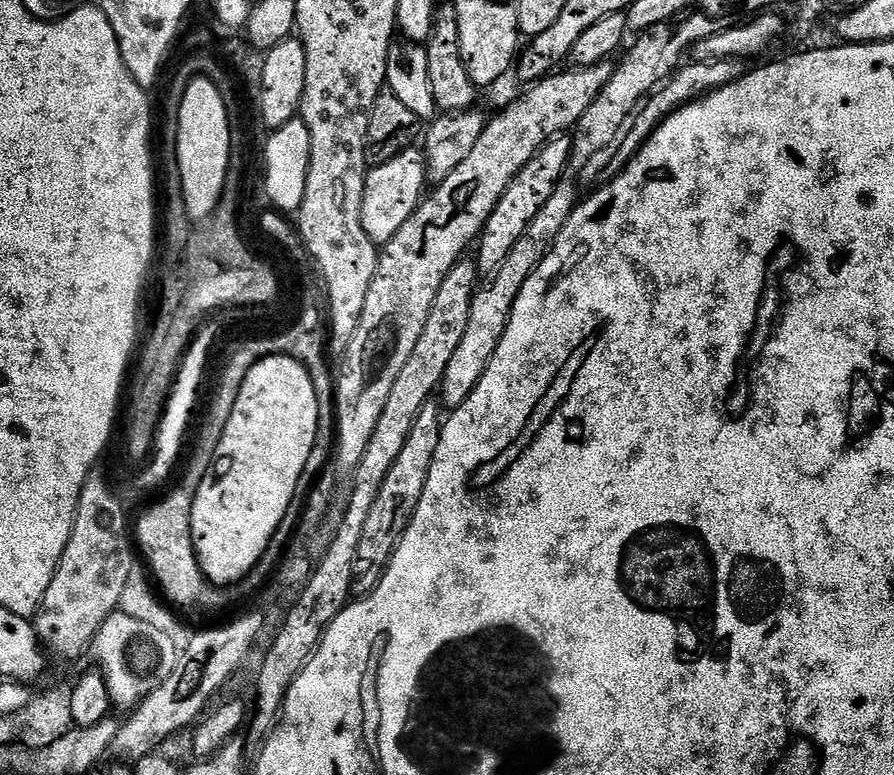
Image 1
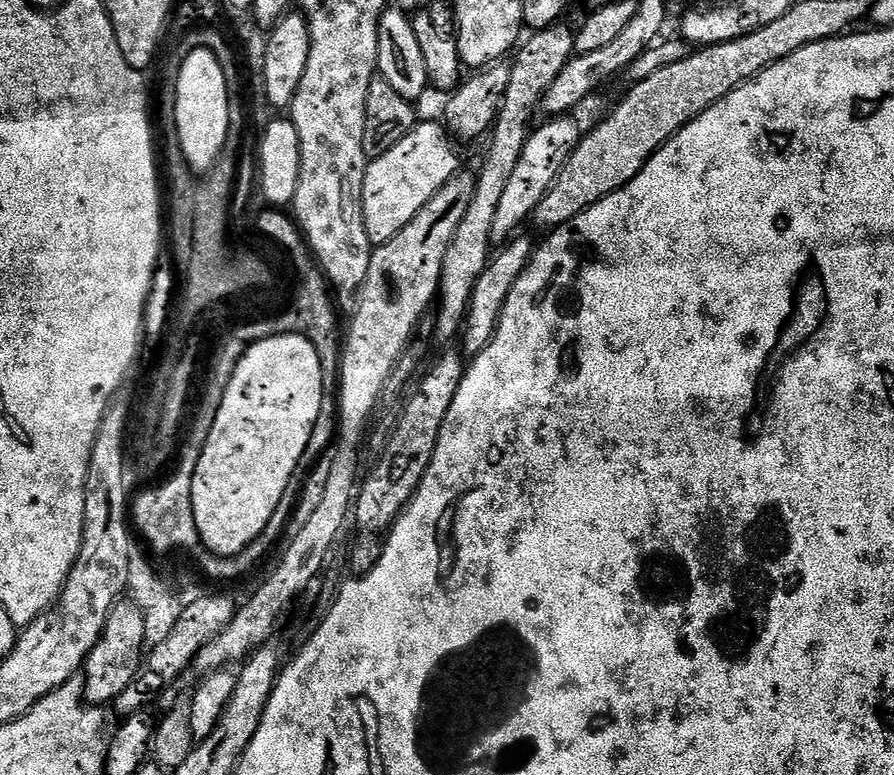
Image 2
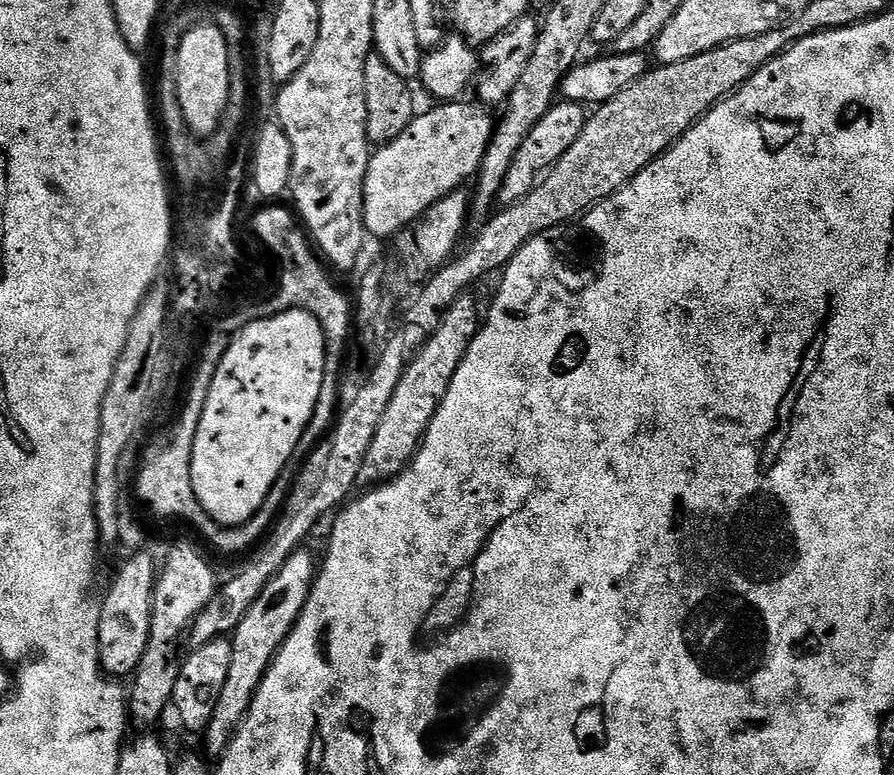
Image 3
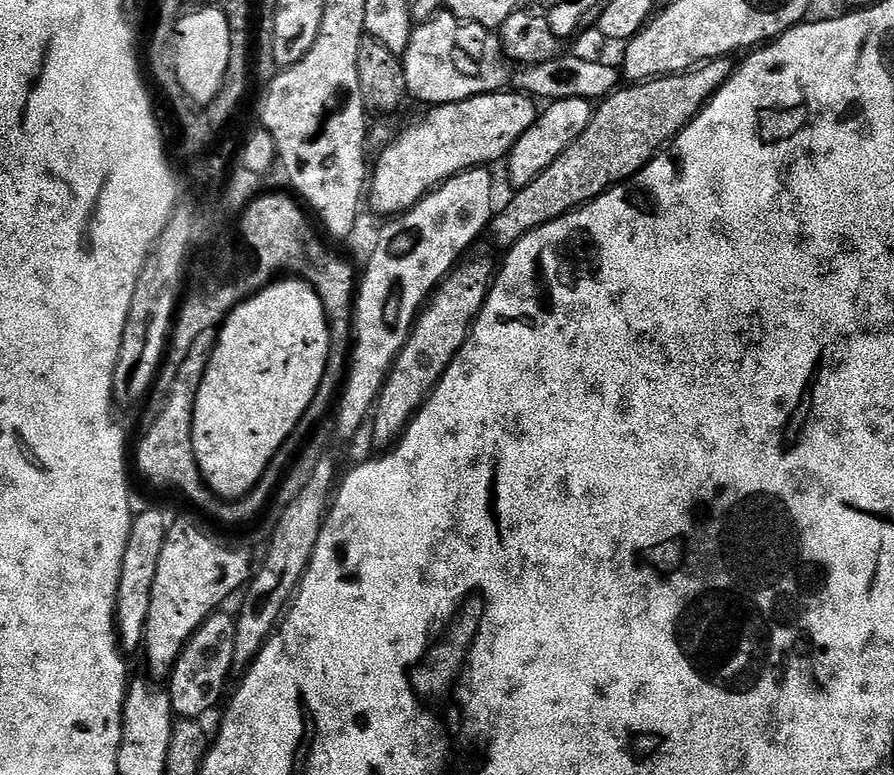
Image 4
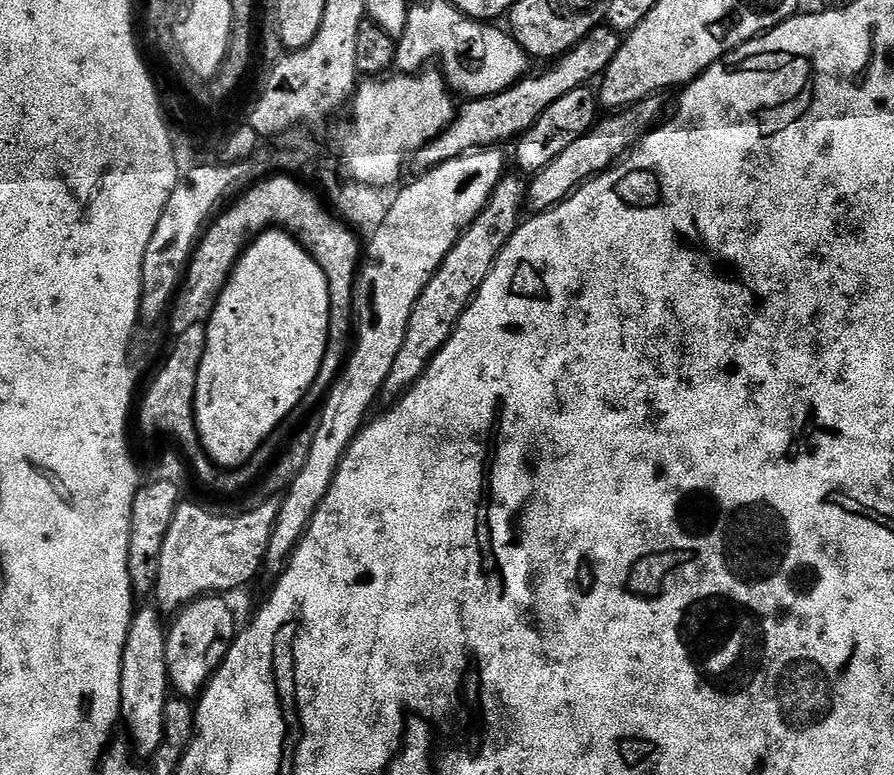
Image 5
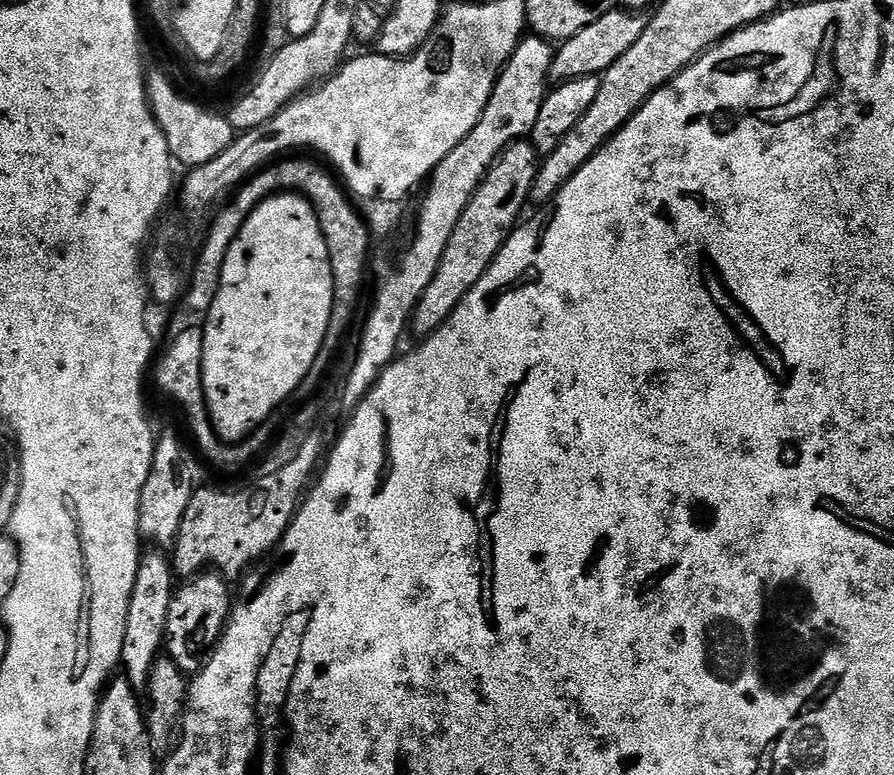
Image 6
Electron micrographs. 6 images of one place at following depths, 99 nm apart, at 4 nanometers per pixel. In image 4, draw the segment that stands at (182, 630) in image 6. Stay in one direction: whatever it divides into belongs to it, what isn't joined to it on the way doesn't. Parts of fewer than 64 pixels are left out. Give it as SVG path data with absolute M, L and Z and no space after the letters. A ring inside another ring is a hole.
M224 610L215 612L213 616L206 618L206 622L202 622L200 629L186 642L171 676L166 681L166 691L172 703L173 713L179 719L200 720L220 699L221 701L225 699L224 687L228 684L228 675L234 671L234 638L236 637L236 621L226 613L227 611Z

